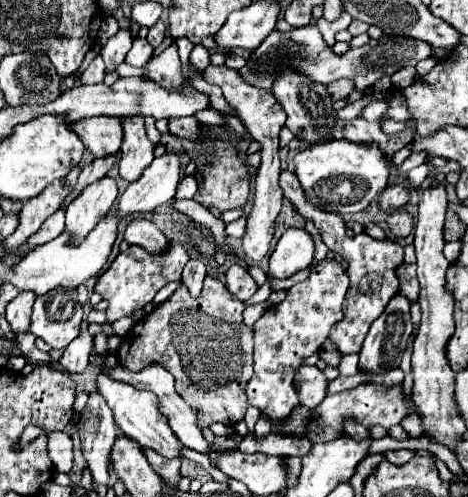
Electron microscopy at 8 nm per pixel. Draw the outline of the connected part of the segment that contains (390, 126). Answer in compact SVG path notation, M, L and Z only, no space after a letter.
M387 119L387 121L383 121L383 131L387 133L387 135L395 135L395 133L399 133L399 131L403 131L405 127L413 127L415 129L415 121L409 121L409 123L397 123L397 121L391 121L391 119Z

